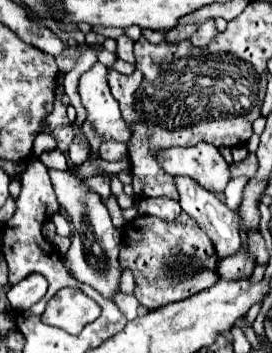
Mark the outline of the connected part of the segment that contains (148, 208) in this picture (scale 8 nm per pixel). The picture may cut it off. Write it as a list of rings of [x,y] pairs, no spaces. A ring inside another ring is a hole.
[[[155,197],[155,199],[143,199],[139,203],[139,213],[155,215],[165,221],[173,221],[181,213],[181,207],[179,207],[179,201],[175,201],[171,197]]]

